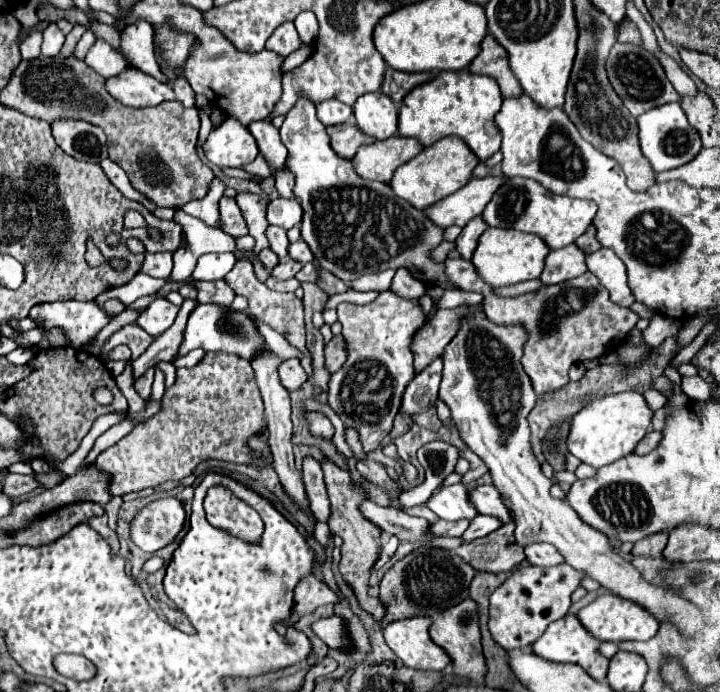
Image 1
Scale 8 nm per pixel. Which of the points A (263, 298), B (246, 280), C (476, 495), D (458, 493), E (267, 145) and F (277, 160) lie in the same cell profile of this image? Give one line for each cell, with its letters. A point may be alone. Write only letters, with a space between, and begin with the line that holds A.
A B
C
D
E F

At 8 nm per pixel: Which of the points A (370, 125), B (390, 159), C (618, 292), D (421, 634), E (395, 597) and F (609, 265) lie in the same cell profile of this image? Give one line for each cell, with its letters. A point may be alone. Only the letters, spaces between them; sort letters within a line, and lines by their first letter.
A
B
C F
D
E

